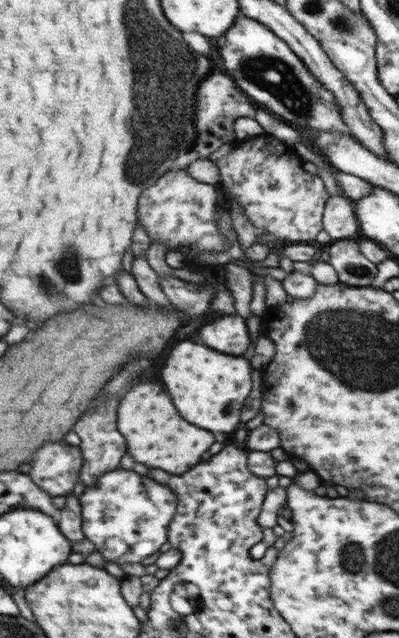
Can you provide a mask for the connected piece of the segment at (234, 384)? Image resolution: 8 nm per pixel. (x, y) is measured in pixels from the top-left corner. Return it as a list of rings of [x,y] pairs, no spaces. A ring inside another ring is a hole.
[[[181,342],[169,352],[161,368],[161,382],[171,392],[175,408],[191,424],[199,424],[199,428],[207,428],[209,432],[231,432],[239,424],[239,412],[251,390],[251,368],[245,358],[219,354],[201,344]]]

